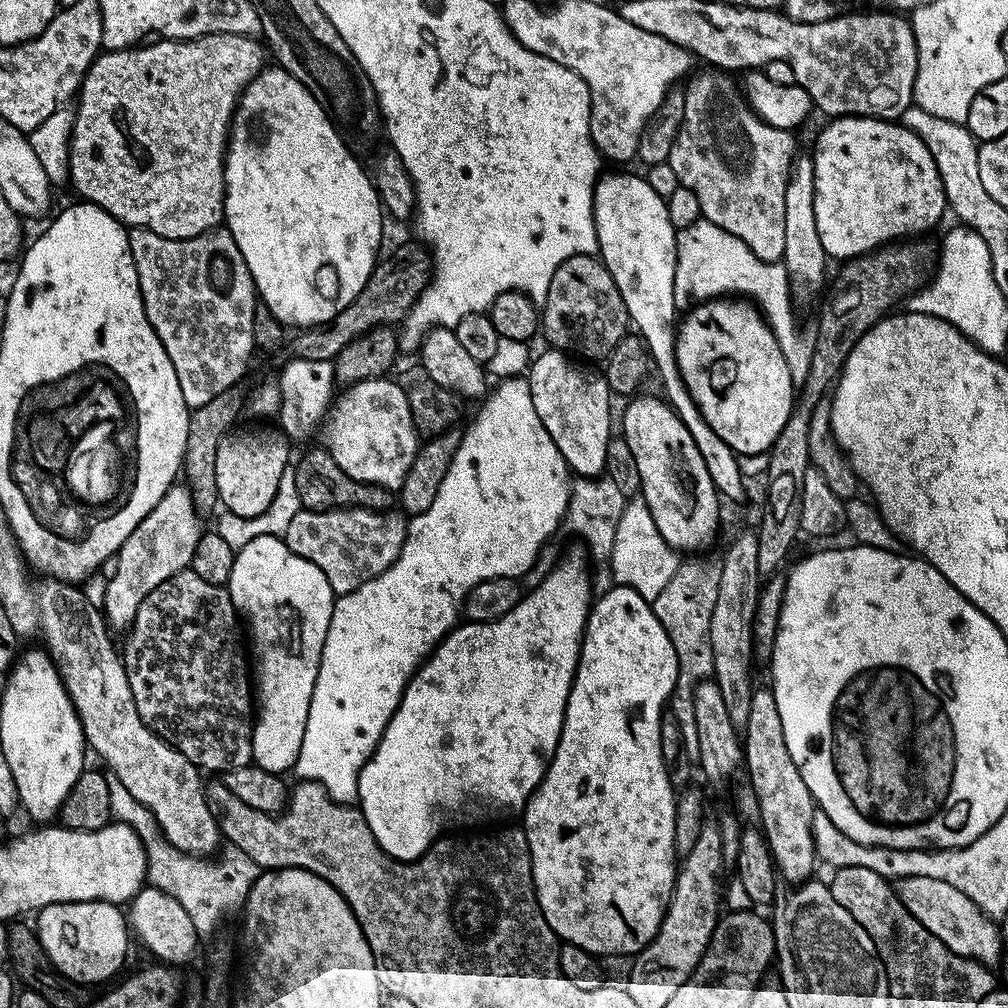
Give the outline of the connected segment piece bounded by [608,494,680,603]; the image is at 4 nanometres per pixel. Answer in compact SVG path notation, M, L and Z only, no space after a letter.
M639 494L629 499L624 505L622 519L618 522L614 550L608 561L613 581L637 590L645 601L652 603L664 586L668 585L669 580L678 570L679 563L679 553L675 549L671 549L659 534L643 495Z

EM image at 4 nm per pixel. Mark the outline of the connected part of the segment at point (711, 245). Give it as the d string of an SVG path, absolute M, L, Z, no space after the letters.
M701 218L694 226L686 226L676 233L674 302L677 309L688 310L713 298L747 298L755 304L772 327L793 381L807 380L814 344L796 329L796 312L792 309L794 293L783 263L758 258L742 238L734 238L722 226Z

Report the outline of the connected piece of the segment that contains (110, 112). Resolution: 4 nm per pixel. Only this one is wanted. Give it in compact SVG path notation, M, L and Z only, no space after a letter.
M211 32L205 36L195 36L192 40L174 40L171 38L163 38L157 45L152 46L133 46L131 48L122 48L119 50L104 50L97 55L92 61L92 65L88 68L88 72L84 76L84 80L80 84L78 93L78 101L80 105L75 105L75 120L73 122L72 137L69 142L69 164L68 164L68 179L71 186L76 187L76 192L81 201L96 204L102 210L106 210L116 220L120 221L125 226L132 228L145 228L154 234L158 234L162 238L170 238L171 240L185 240L186 238L194 238L201 236L203 232L211 232L224 224L224 154L228 150L228 134L232 127L232 115L236 112L236 106L240 102L240 96L244 92L244 87L249 84L255 76L262 71L266 66L264 60L264 52L266 56L266 48L256 36L245 36L244 34L230 34L229 32Z

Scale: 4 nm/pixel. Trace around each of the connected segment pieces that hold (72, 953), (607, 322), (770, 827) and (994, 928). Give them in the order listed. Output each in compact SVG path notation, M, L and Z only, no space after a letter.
M105 900L51 904L39 909L36 918L34 931L51 967L79 984L93 986L110 979L128 956L130 925L119 907Z
M595 255L575 256L554 270L546 302L542 305L542 336L544 332L553 349L572 358L585 356L600 362L624 336L629 335L628 327L626 302L622 302L622 294L603 260Z
M757 687L750 698L750 718L742 729L744 746L743 767L748 768L747 783L758 802L759 827L772 851L777 873L788 880L804 882L813 875L812 867L818 864L816 838L812 834L812 817L814 801L810 790L806 790L806 782L802 782L802 774L798 774L798 766L790 758L790 750L786 750L786 734L782 734L782 714L778 714L778 702L774 698L771 687Z
M912 875L901 877L895 883L894 891L907 912L954 954L989 966L996 966L999 962L1002 937L997 921L987 916L970 898L966 898L962 890L950 886L950 882L942 882L942 878Z

